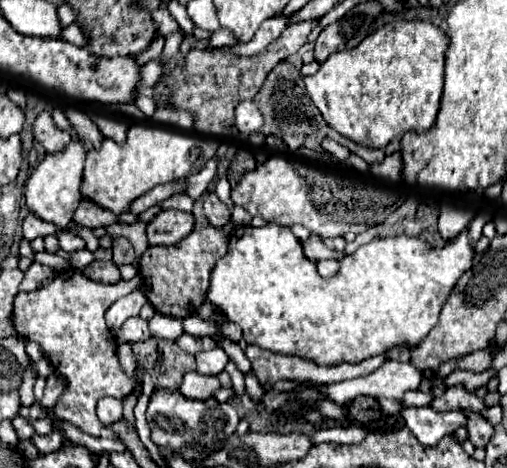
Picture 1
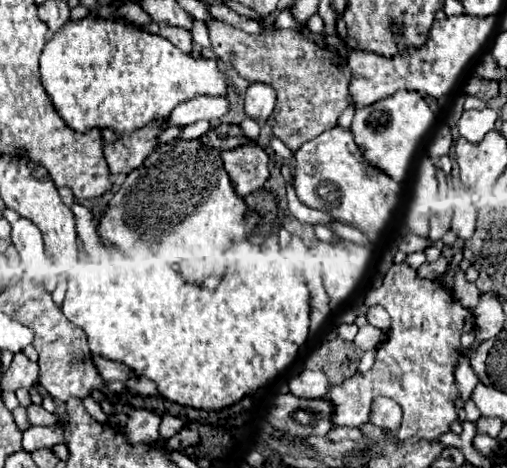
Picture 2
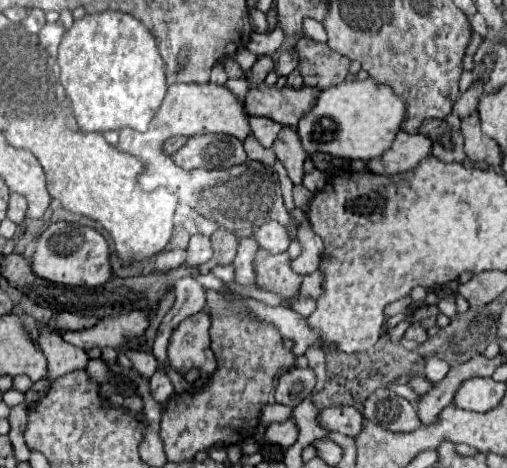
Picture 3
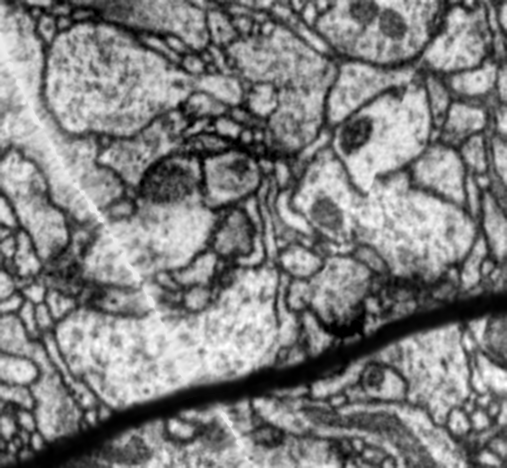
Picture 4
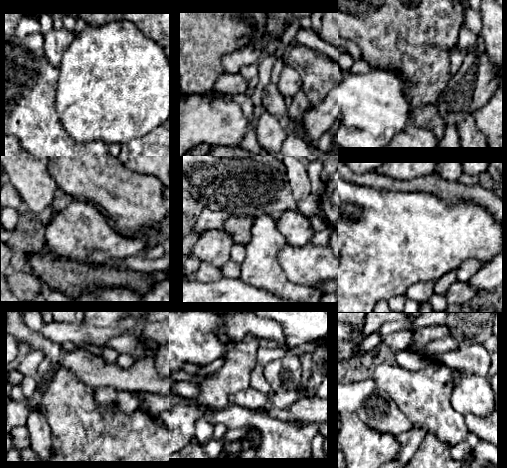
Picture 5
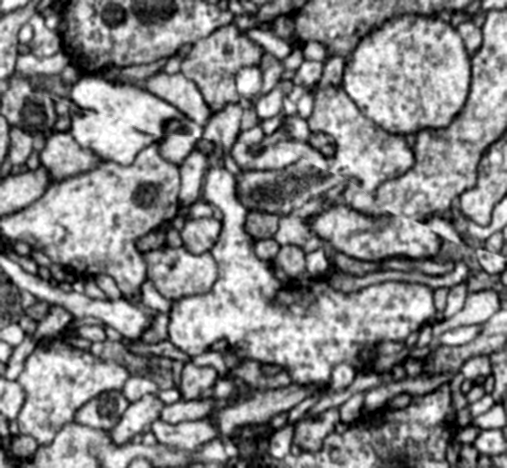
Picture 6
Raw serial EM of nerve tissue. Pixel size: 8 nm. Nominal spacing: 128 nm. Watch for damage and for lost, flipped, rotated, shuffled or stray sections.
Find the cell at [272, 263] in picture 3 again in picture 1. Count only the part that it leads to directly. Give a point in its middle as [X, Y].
[175, 279]

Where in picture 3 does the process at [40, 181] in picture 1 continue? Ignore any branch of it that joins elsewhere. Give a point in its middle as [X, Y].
[408, 150]

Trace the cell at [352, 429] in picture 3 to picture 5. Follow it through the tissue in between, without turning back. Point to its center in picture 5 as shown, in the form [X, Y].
[313, 410]

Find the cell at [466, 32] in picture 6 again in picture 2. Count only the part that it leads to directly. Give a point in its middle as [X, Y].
[54, 13]

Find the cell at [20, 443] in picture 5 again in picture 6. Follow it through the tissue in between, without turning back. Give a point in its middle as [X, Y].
[465, 436]

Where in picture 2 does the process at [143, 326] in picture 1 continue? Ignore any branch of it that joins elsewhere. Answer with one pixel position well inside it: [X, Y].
[370, 339]

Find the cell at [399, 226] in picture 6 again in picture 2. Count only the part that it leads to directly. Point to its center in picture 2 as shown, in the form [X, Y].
[182, 204]

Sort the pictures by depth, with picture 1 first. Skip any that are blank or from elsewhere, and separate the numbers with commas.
1, 2, 4, 6, 5, 3

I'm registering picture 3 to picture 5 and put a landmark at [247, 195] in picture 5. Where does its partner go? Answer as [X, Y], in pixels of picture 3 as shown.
[233, 205]

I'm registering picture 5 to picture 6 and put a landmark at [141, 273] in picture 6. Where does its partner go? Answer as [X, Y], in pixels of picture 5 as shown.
[346, 285]

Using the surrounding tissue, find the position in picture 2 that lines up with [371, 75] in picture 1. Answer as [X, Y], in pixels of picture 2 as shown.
[124, 62]

